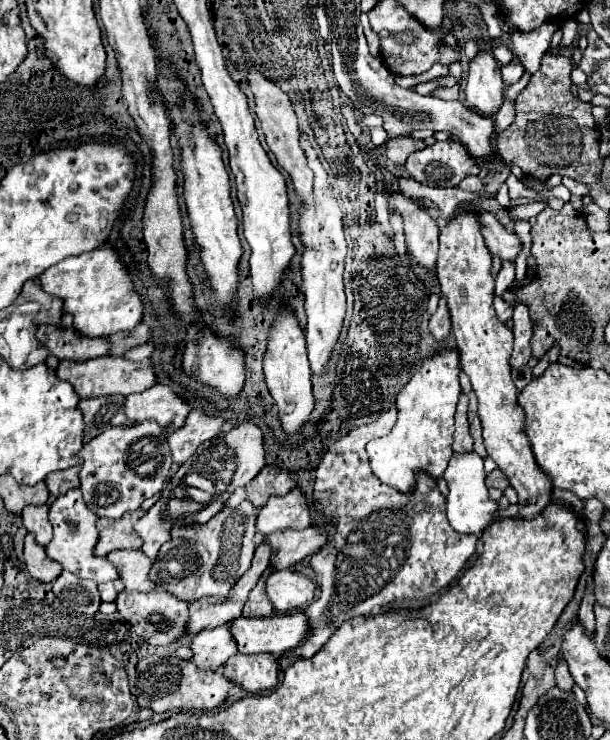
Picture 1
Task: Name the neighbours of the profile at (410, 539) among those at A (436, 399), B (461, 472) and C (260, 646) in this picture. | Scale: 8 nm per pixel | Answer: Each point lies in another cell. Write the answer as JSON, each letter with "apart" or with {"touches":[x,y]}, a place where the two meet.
{"A":{"touches":[378,476]},"B":{"touches":[450,524]},"C":{"touches":[306,636]}}

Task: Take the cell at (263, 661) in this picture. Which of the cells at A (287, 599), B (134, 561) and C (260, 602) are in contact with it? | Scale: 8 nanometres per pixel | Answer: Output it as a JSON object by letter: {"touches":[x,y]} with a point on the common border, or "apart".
{"A":"apart","B":"apart","C":"apart"}

